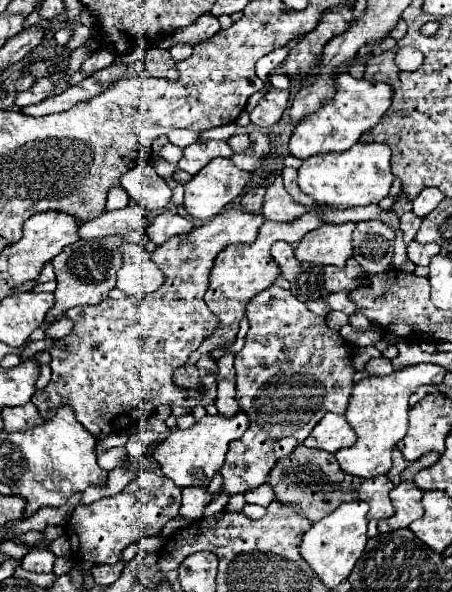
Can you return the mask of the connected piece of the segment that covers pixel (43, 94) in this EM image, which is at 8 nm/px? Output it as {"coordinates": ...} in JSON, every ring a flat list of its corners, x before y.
{"coordinates":[[40,78,36,80,36,84,32,84,30,90,26,92,18,92,16,96,16,106,28,106,28,104,36,104,36,102,42,102,44,98,48,98,52,94,52,80,50,78]]}

